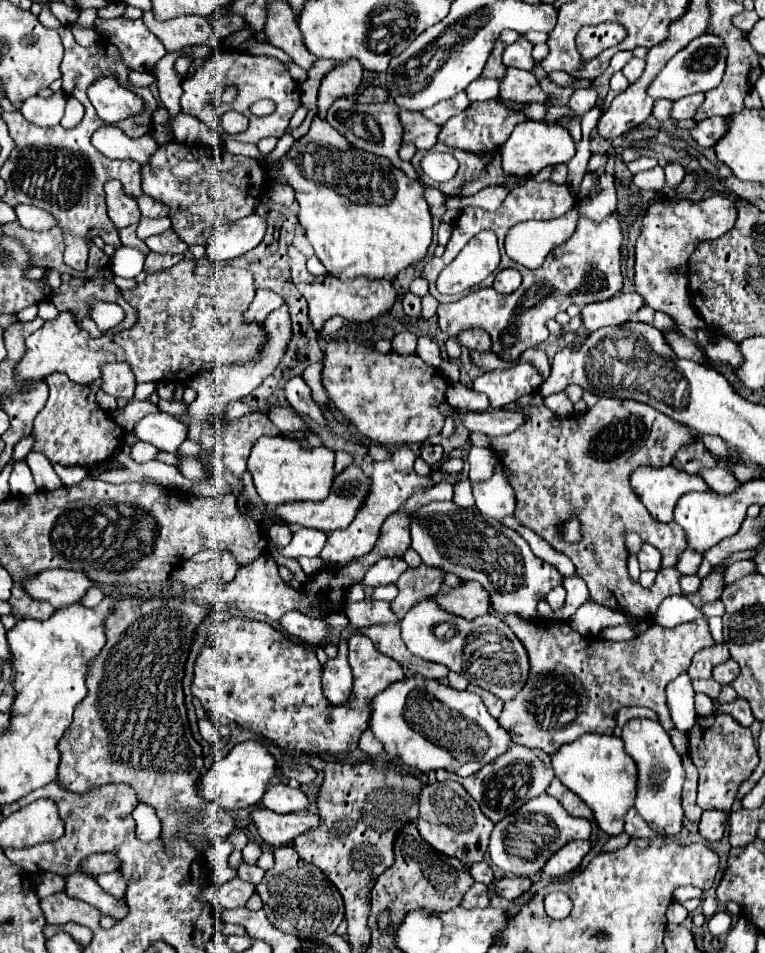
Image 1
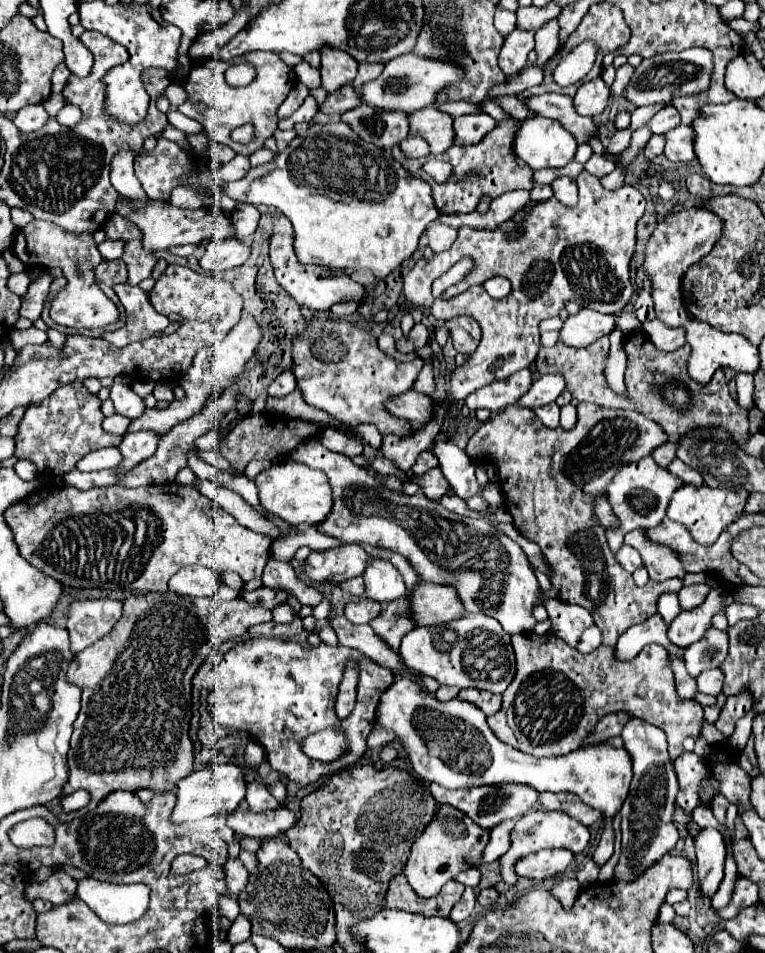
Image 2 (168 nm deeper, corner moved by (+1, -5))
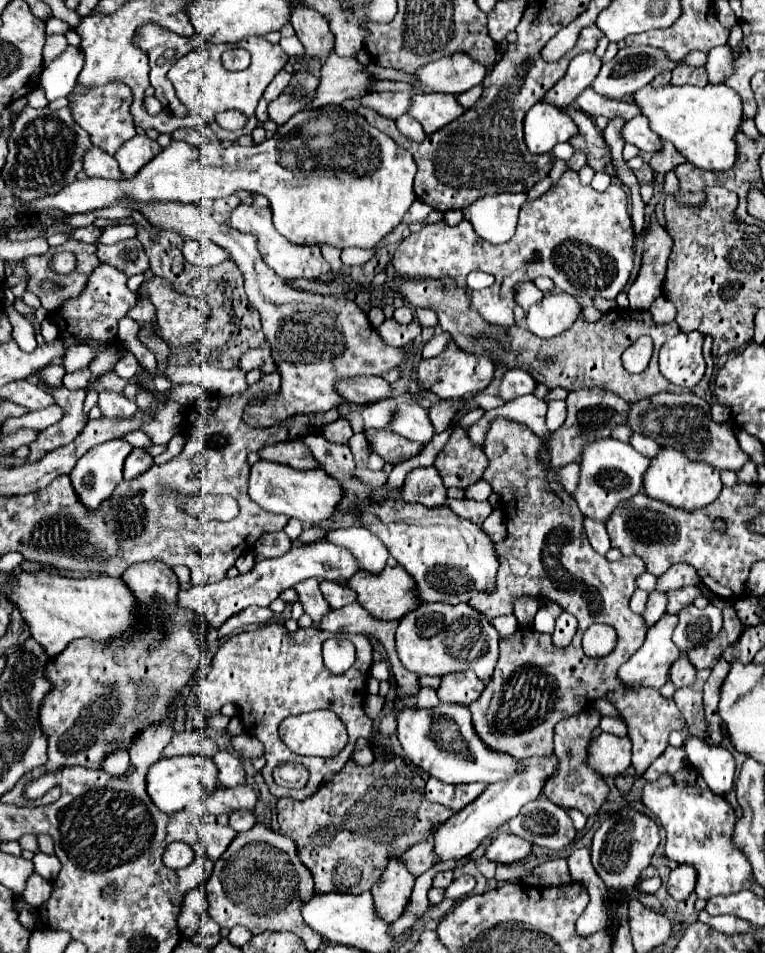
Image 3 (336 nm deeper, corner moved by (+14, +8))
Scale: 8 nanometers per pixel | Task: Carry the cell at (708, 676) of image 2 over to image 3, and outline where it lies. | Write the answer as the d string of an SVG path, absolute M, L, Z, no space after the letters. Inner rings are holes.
M680 657L676 665L672 665L672 675L670 681L676 687L688 687L692 681L696 681L696 667L688 661L688 657Z

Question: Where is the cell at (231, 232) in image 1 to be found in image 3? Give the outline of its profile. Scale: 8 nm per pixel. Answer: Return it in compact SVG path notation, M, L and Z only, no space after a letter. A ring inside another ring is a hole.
M188 239L182 247L182 253L188 263L200 265L200 267L218 265L224 259L228 259L228 253L222 247L218 247L212 241L198 241L198 239Z

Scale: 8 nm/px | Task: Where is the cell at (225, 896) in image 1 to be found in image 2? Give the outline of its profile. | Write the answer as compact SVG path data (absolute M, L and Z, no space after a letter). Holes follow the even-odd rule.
M229 858L227 864L223 866L223 870L225 870L225 882L227 882L233 898L237 898L237 894L247 884L247 868L243 866L243 862L239 858Z

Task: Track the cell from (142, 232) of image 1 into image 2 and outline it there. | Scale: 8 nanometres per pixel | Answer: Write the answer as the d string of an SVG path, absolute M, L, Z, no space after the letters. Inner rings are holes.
M123 148L113 156L113 160L111 160L111 184L119 194L131 196L133 200L145 200L147 196L145 196L139 180L135 178L135 172L133 172L133 160L137 154L139 154L139 150Z

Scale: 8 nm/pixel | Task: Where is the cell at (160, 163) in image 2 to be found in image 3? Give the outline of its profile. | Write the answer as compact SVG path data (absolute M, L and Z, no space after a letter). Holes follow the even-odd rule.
M136 135L130 141L126 141L114 155L114 159L118 161L122 173L126 177L134 177L148 161L152 161L158 153L162 151L162 147L148 139L146 135Z

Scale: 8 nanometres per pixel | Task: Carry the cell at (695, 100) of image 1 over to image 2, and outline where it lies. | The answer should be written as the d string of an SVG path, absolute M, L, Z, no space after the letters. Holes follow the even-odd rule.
M669 104L669 106L665 106L663 110L659 110L645 126L651 130L651 134L665 134L667 130L671 130L671 128L675 128L675 126L679 126L681 124L681 116L679 116L679 112Z

